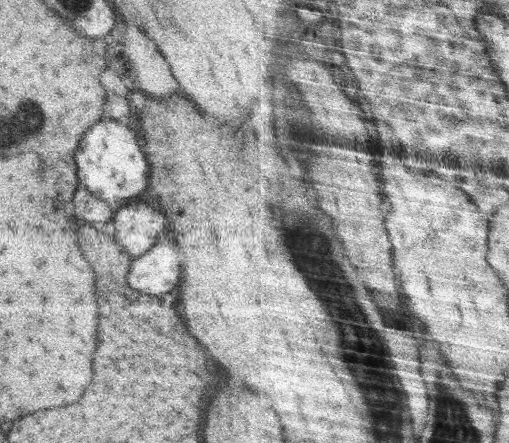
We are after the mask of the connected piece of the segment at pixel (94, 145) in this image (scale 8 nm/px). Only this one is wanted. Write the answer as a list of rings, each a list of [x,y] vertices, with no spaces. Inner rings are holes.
[[[100,120],[80,140],[76,152],[76,175],[78,187],[86,187],[92,195],[110,203],[116,210],[123,200],[138,196],[148,186],[150,167],[140,146],[137,128],[118,124],[116,120]]]

